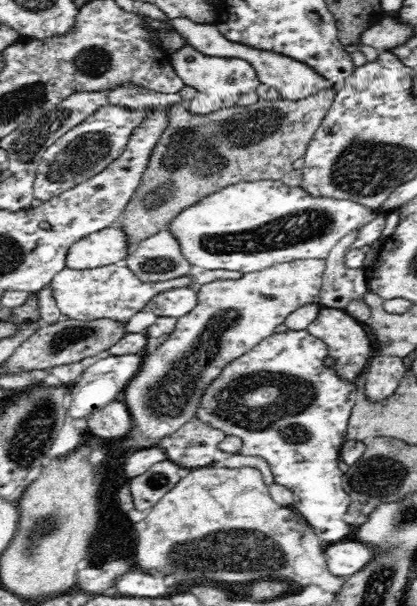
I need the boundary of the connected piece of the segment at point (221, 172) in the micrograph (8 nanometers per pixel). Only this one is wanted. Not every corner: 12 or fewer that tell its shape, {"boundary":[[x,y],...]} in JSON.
{"boundary":[[332,90],[188,102],[117,221],[130,247],[230,185],[282,180]]}

